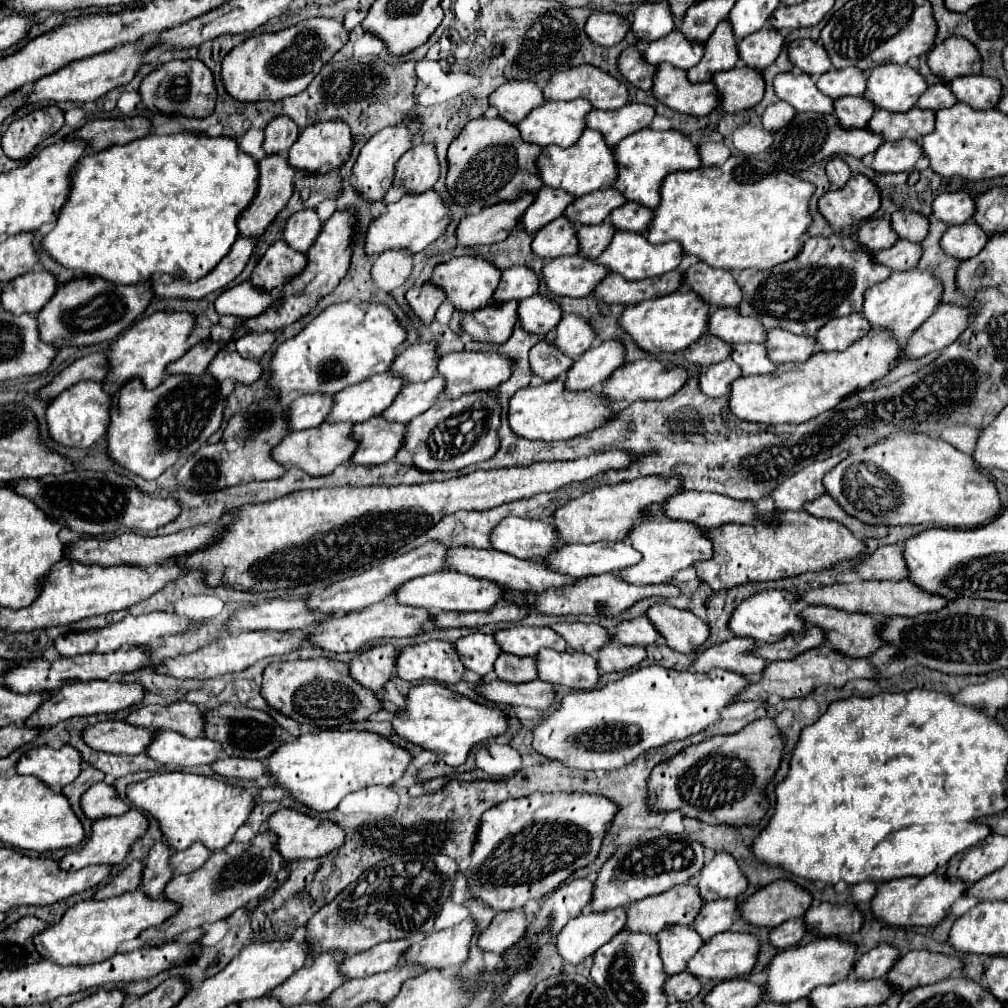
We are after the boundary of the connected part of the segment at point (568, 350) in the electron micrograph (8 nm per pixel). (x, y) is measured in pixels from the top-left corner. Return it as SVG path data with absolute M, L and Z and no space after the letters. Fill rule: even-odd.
M564 315L562 321L556 327L556 337L554 337L554 347L562 351L566 357L576 359L580 357L586 349L592 347L594 343L594 333L588 321L582 317L572 317Z

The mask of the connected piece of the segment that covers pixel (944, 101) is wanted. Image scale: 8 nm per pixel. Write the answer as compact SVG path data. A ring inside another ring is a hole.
M938 83L938 85L930 85L918 99L916 107L918 109L930 109L930 111L938 111L944 107L952 107L956 105L956 97L952 97L952 91L948 89L948 85Z

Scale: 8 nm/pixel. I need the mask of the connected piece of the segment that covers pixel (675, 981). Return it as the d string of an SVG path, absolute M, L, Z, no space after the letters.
M686 971L668 977L664 983L664 993L668 997L674 997L676 1001L690 1001L700 993L700 989L702 989L700 981Z

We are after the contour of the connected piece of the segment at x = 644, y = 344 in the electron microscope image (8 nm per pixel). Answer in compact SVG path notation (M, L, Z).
M680 289L670 295L626 307L618 323L644 353L660 355L684 351L690 343L694 343L708 329L708 313L710 307L696 293Z

